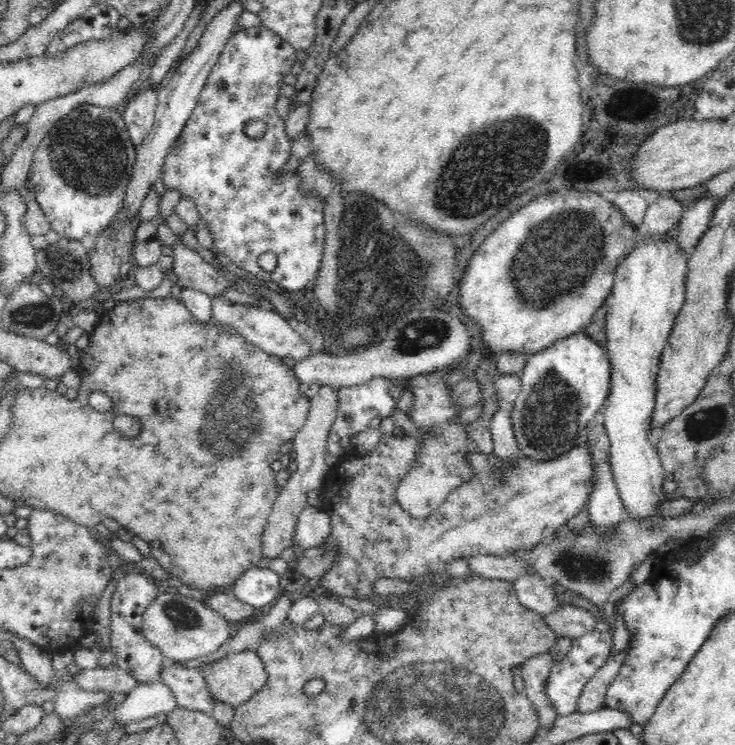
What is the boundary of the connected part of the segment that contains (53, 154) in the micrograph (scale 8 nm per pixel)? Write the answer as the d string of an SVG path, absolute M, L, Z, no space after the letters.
M82 103L63 116L40 141L33 156L26 188L46 215L50 227L60 236L80 242L94 239L119 216L126 197L126 186L132 176L136 150L123 115L114 108Z

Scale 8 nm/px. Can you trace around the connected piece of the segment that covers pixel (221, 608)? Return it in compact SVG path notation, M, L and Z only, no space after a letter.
M222 590L212 593L202 601L220 613L227 621L246 623L253 619L252 612L254 612L254 606L238 600L231 591Z

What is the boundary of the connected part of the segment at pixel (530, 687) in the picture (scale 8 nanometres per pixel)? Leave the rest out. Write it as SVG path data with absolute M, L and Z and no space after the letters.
M543 652L527 658L516 668L526 687L524 694L535 707L542 728L552 728L556 718L560 718L546 697L546 681L553 664L550 653Z

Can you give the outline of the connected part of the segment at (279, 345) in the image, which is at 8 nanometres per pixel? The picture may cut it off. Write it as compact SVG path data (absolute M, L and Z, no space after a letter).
M218 295L211 300L211 320L221 328L231 328L240 333L250 344L256 345L263 352L280 358L293 358L296 361L308 358L313 351L310 344L288 324L287 319L273 311L248 304L236 304Z

